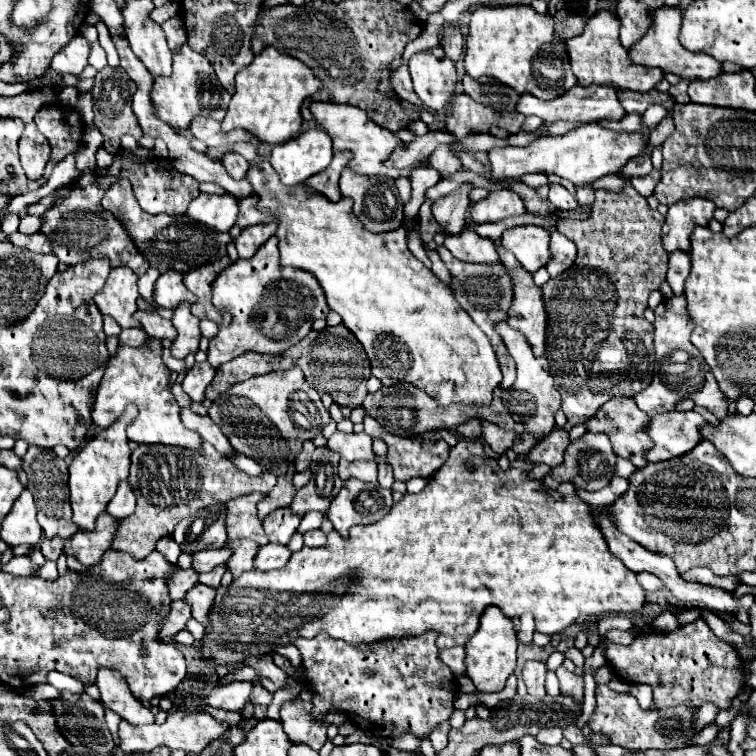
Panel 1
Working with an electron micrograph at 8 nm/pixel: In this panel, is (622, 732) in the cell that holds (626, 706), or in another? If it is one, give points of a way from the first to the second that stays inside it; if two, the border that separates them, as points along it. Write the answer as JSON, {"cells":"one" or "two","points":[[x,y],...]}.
{"cells":"one","points":[[631,722]]}

